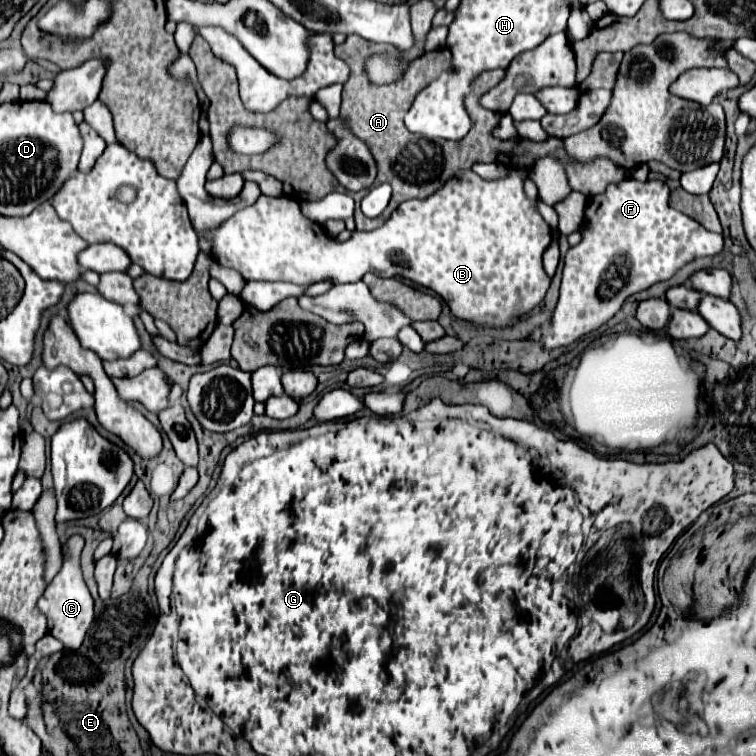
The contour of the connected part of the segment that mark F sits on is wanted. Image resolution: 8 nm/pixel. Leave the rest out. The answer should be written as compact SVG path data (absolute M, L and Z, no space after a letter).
M625 179L621 183L609 185L603 195L587 199L585 225L581 229L583 241L569 249L563 267L561 279L561 297L557 301L551 331L543 337L543 349L559 349L577 341L581 335L587 335L601 325L605 325L621 309L623 301L633 293L649 289L659 281L671 279L683 265L701 259L713 257L723 251L723 237L711 231L705 231L697 221L689 219L685 213L669 207L669 187L663 181L635 181Z

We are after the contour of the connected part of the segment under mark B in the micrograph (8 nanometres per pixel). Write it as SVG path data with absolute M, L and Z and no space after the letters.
M513 167L505 177L485 181L473 171L463 171L461 179L449 179L449 183L431 197L403 201L383 227L367 233L355 231L353 237L343 243L335 241L321 225L307 219L297 201L267 195L261 195L253 207L237 211L237 215L207 237L215 243L215 259L239 271L245 281L287 281L295 285L329 281L331 285L343 285L359 281L367 271L381 273L395 267L395 277L411 279L439 293L455 317L471 321L473 325L505 327L513 319L529 313L545 297L551 283L541 267L541 255L551 243L551 229L541 217L537 201L529 199L523 191L527 175L529 171L525 167Z

